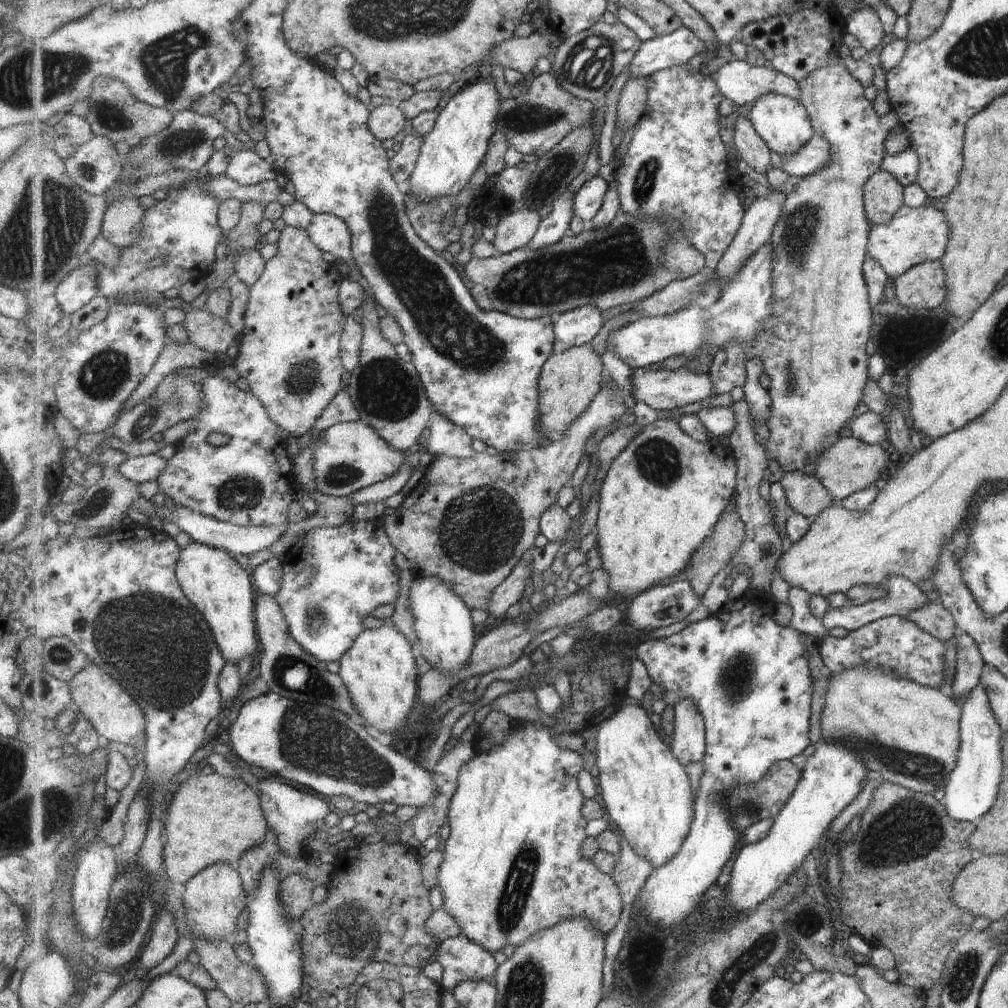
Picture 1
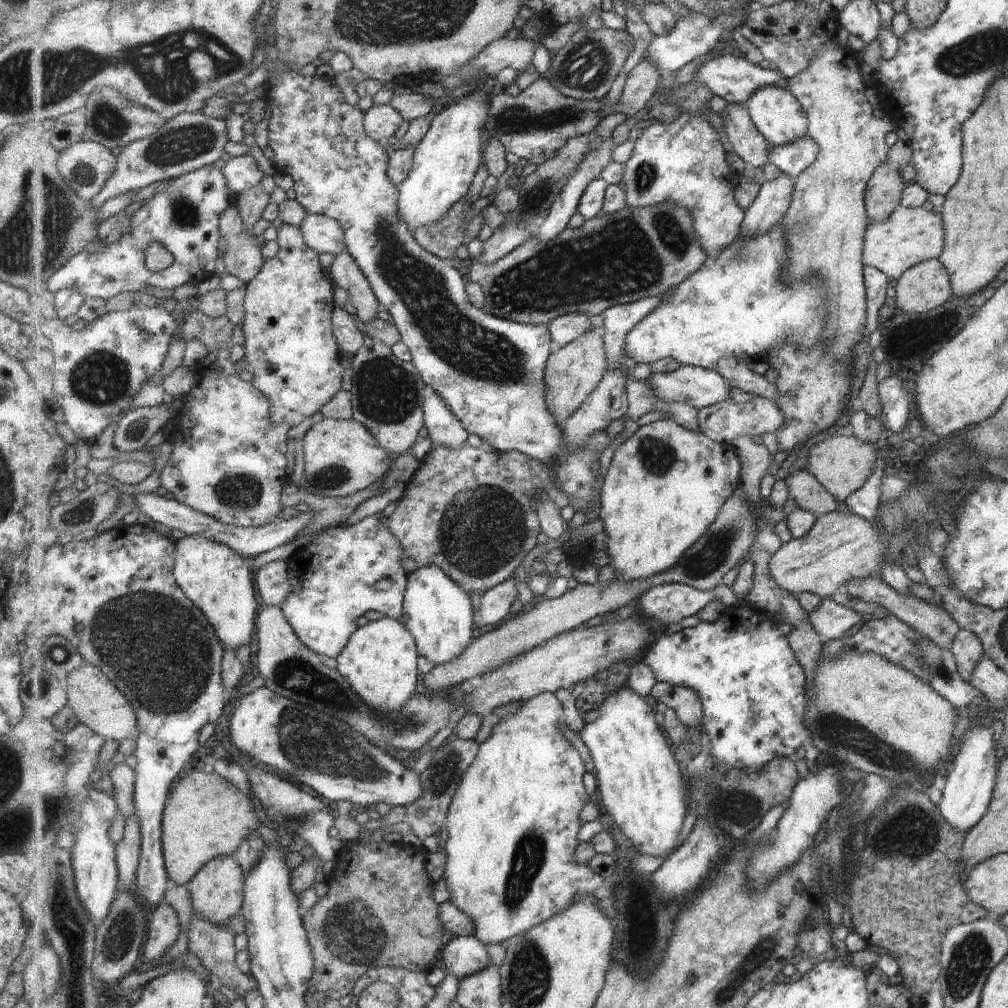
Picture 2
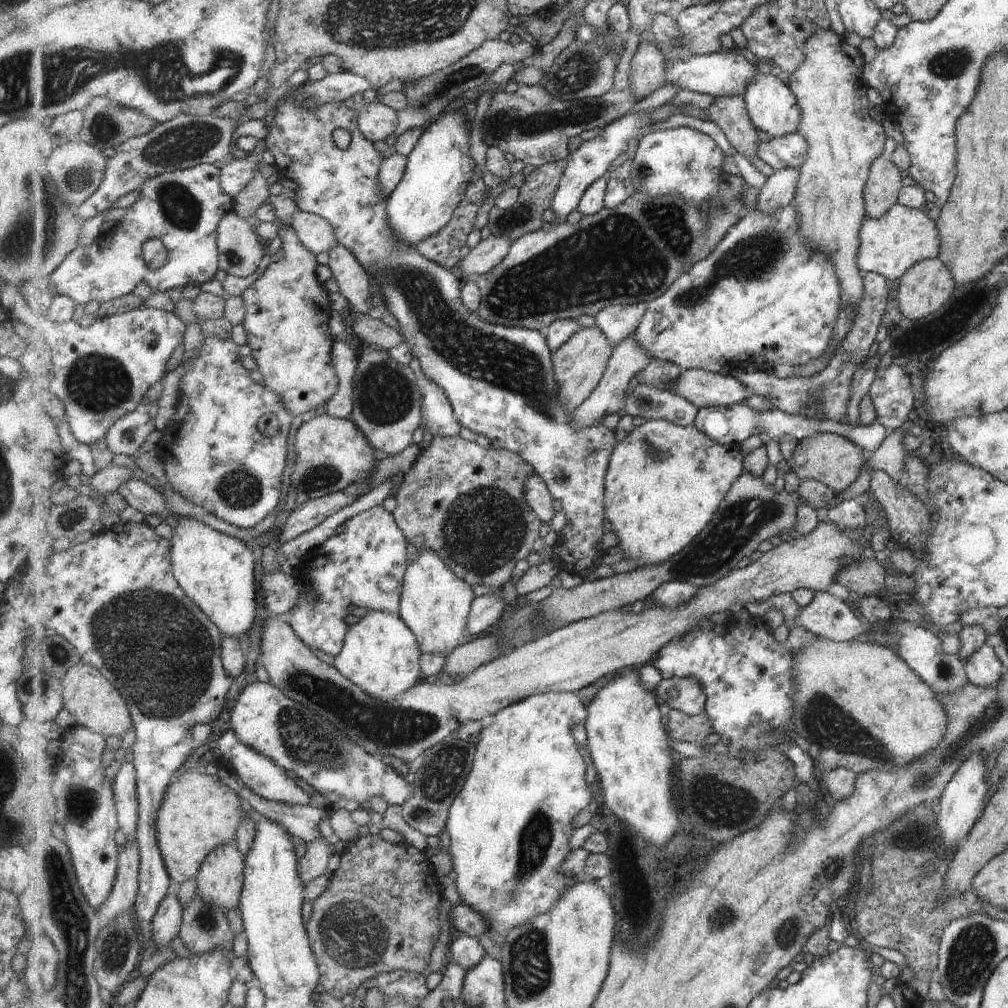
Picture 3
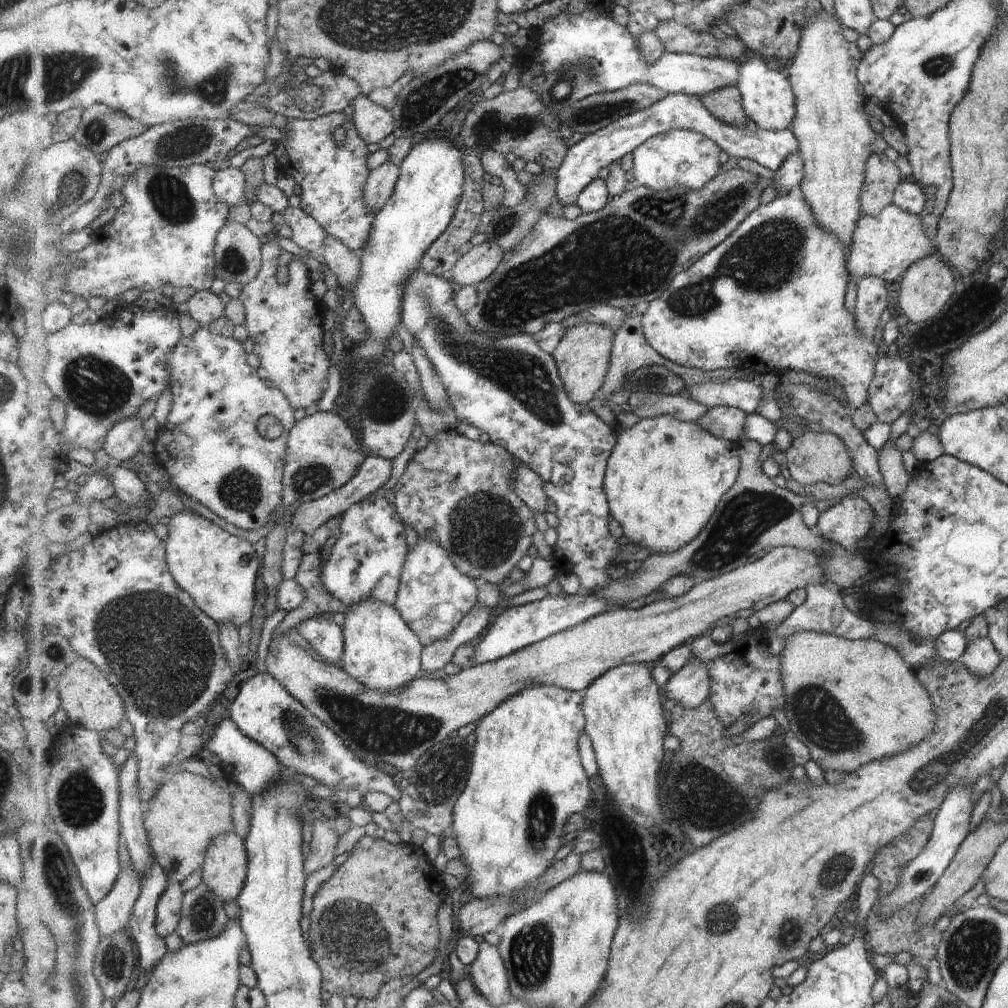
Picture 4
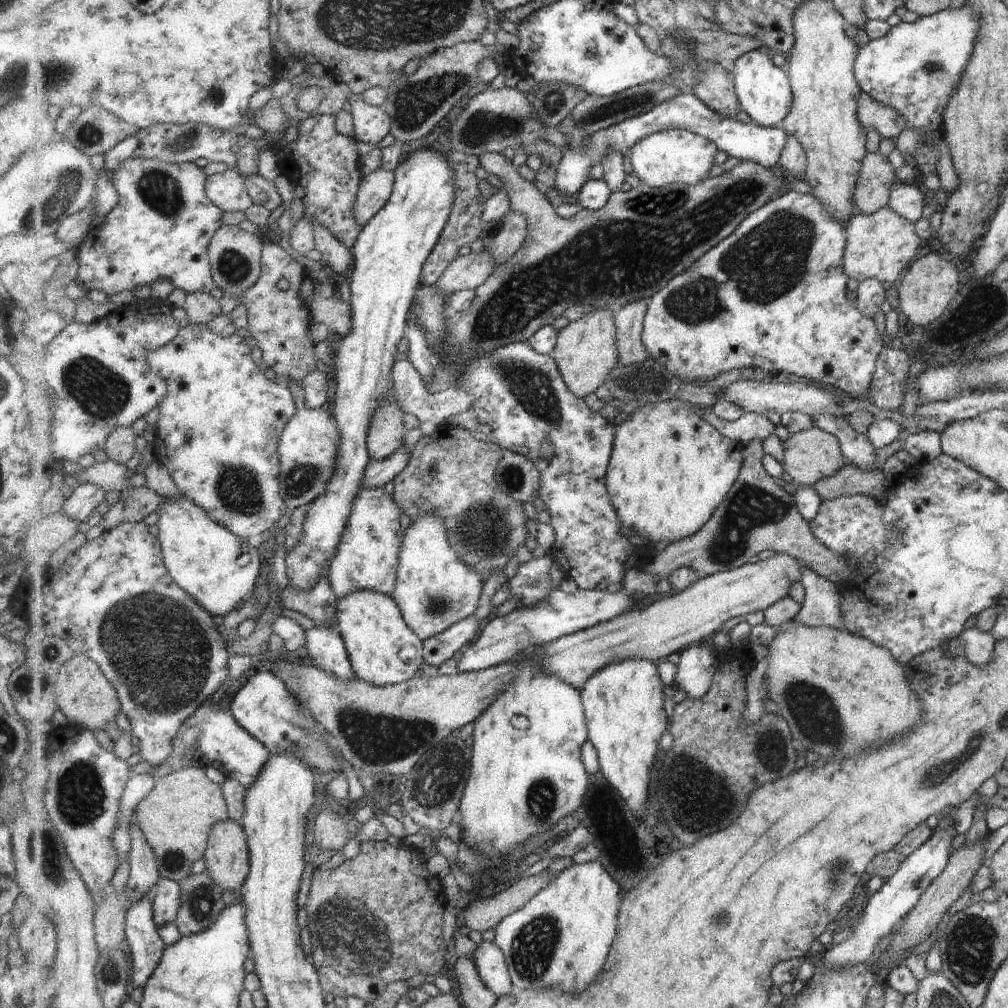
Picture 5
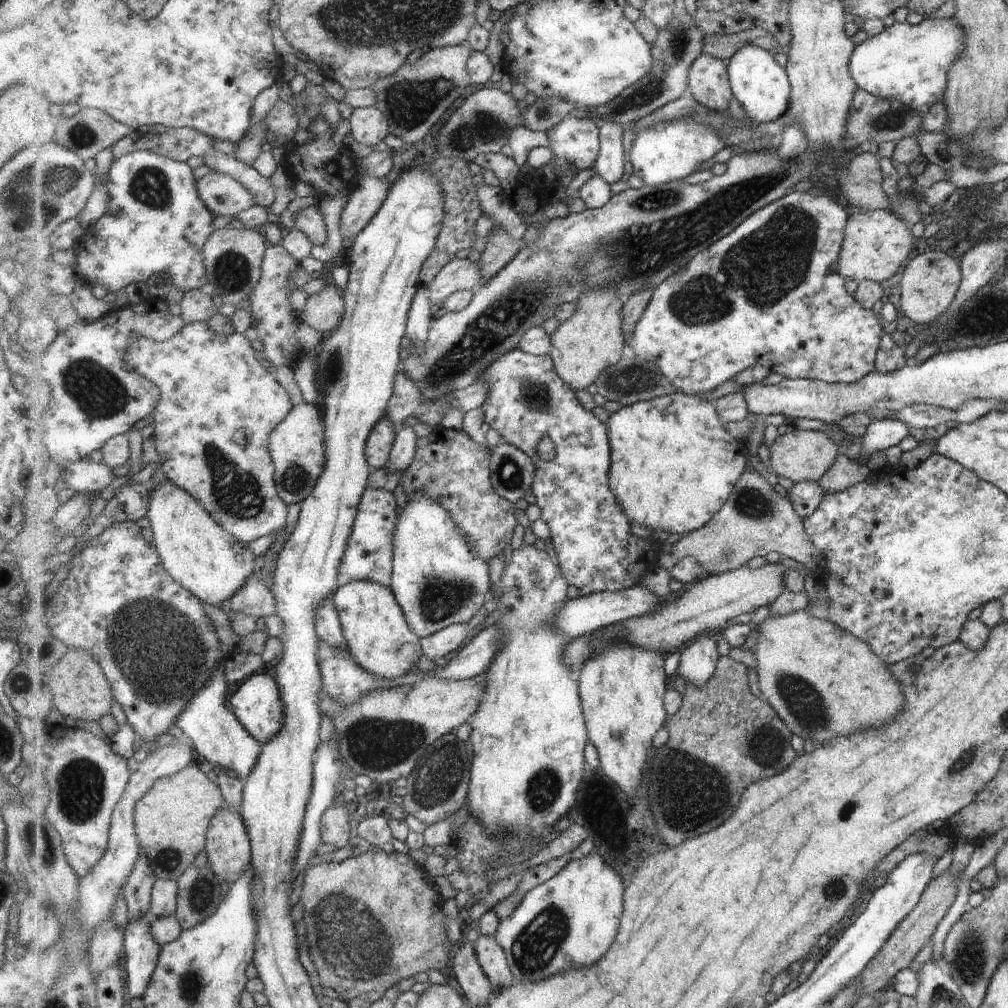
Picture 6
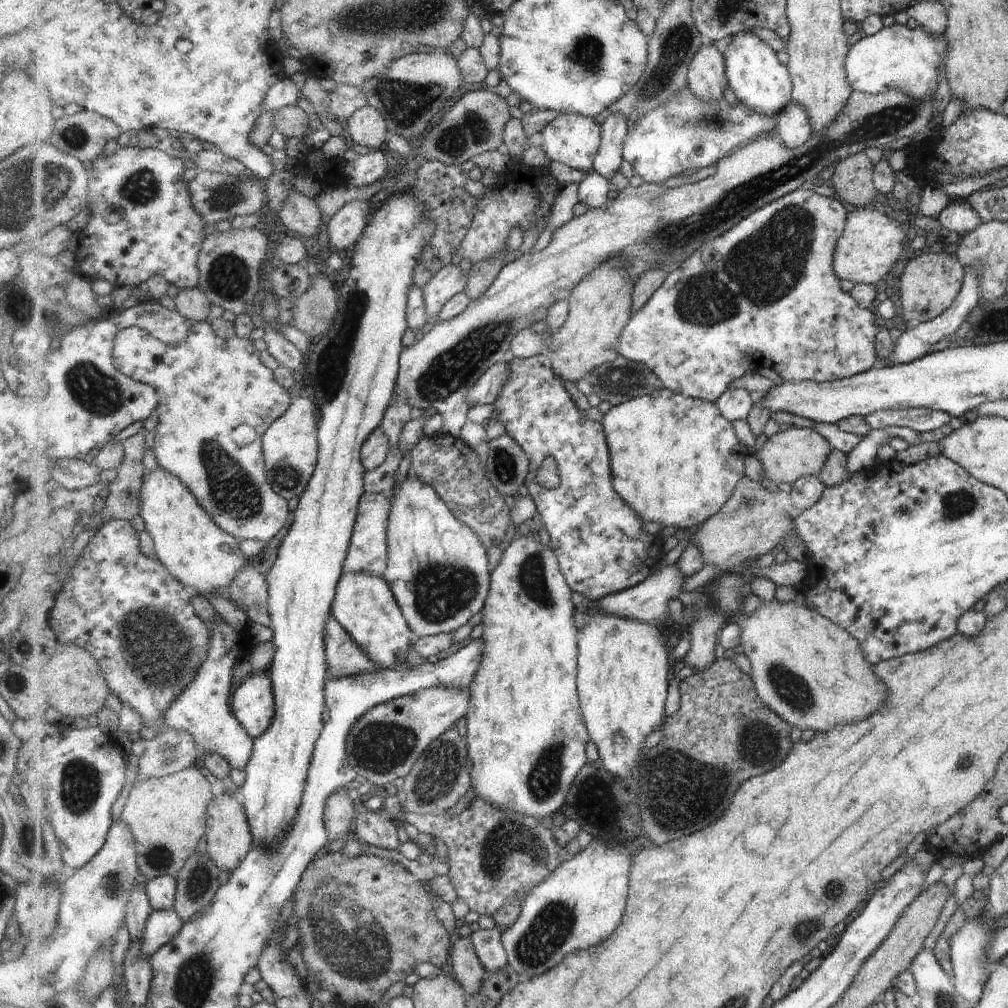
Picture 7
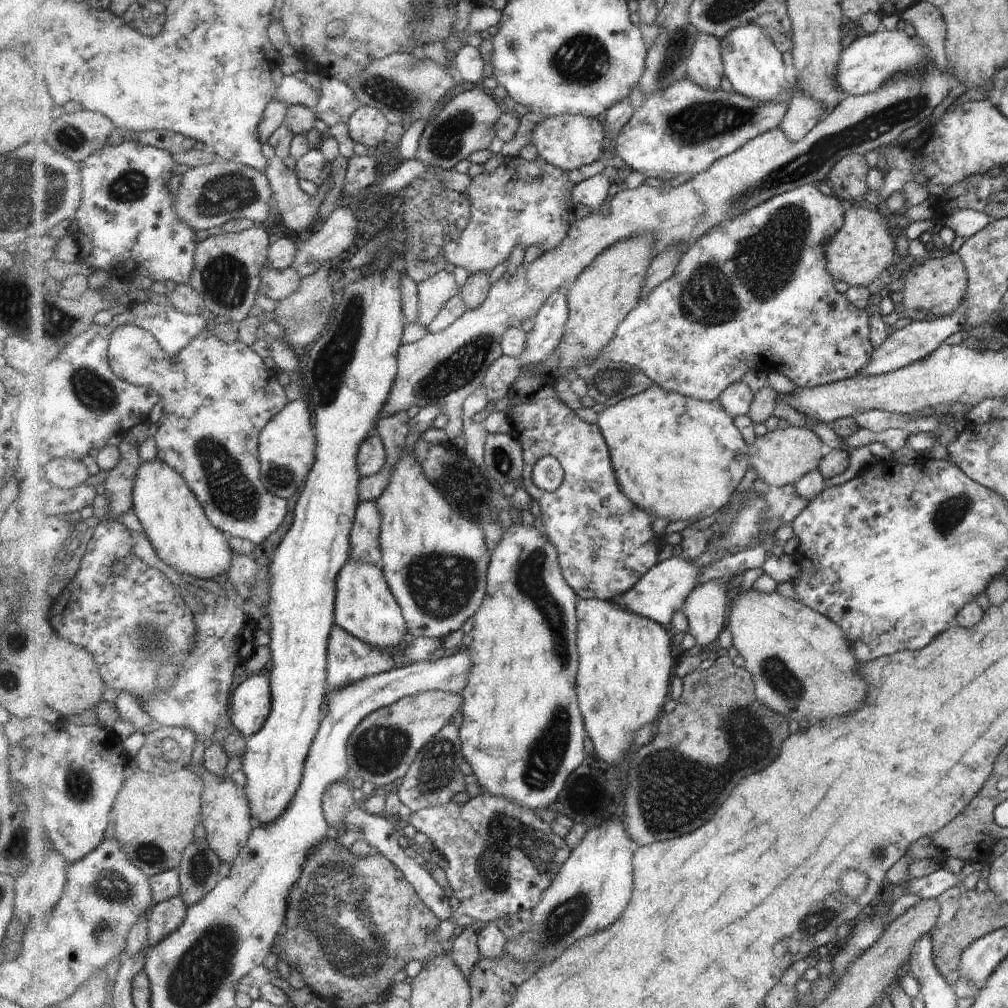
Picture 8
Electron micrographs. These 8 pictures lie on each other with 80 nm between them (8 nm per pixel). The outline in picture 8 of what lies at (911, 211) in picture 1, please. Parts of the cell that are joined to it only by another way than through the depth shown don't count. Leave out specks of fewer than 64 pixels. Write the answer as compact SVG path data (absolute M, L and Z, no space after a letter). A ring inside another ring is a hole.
M863 203L845 205L843 224L832 236L824 247L826 254L827 270L835 277L835 280L847 282L850 286L866 287L870 285L877 276L896 261L896 249L894 245L893 225L885 224L885 220L875 212L875 207Z

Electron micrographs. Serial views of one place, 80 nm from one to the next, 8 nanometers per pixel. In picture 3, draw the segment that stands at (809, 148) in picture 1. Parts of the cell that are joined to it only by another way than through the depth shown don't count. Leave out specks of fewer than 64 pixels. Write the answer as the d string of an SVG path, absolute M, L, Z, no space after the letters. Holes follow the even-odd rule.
M799 133L785 136L770 136L768 141L757 144L757 157L772 167L774 171L783 168L799 168L807 162L809 142Z

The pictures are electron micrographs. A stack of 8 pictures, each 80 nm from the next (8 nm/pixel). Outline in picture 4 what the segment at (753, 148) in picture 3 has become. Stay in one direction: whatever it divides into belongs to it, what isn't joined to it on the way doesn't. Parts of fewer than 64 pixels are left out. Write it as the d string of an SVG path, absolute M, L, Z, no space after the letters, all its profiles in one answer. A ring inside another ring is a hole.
M737 87L719 89L701 97L707 110L711 111L723 124L745 129L749 117L744 112L744 102L741 91Z

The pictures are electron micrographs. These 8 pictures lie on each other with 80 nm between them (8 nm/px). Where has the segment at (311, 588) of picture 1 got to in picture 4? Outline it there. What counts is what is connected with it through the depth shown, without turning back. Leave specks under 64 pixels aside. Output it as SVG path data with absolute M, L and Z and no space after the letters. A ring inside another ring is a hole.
M383 496L367 497L353 505L342 517L340 536L332 546L326 559L321 560L320 578L327 592L332 597L343 599L345 603L362 601L379 601L395 607L398 592L402 584L402 572L406 564L407 538L402 518L393 504L389 504ZM324 613L301 621L295 629L300 636L330 665L338 666L345 650L345 632L342 625L325 618Z

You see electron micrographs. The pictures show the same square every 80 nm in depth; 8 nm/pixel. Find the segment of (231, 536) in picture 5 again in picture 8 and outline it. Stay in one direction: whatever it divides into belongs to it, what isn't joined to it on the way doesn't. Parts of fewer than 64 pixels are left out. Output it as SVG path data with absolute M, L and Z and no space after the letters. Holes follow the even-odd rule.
M155 458L152 462L143 462L134 482L133 511L141 522L142 534L149 538L156 554L177 573L206 580L229 574L230 568L234 565L234 552L229 547L228 535L211 522L194 491L187 486L185 479L166 462L159 458Z

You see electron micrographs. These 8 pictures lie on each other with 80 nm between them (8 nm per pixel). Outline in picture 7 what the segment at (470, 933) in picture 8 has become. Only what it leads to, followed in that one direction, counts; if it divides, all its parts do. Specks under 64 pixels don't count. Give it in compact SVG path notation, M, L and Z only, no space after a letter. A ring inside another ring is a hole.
M471 936L455 938L450 960L455 976L466 993L470 997L475 996L483 988L486 968L482 965Z

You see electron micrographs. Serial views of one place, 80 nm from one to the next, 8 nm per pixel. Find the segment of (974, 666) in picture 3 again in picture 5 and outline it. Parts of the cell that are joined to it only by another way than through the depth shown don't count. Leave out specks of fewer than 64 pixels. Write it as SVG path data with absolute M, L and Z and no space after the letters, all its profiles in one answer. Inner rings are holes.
M973 626L959 633L958 639L964 650L963 656L973 666L985 667L994 649L994 638L989 633L981 632Z

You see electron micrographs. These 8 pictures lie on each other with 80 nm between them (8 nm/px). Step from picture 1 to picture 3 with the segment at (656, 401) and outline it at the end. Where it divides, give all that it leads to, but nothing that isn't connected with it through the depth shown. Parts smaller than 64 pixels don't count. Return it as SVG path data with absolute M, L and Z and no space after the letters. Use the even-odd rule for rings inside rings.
M685 369L683 376L675 382L674 394L693 402L698 410L747 404L747 398L752 395L751 390L737 378L701 369Z

